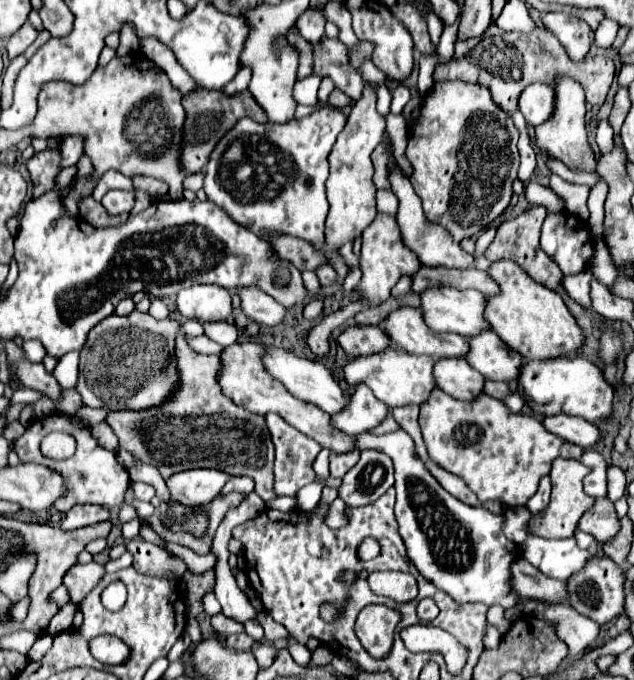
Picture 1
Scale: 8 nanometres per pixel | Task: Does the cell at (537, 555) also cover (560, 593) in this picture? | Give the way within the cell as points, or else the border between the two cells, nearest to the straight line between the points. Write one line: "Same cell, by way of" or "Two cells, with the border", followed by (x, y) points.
Two cells, with the border (518, 555), (521, 556), (521, 558), (527, 559), (529, 561), (529, 564), (532, 564), (534, 567), (537, 567), (546, 577), (566, 582)

